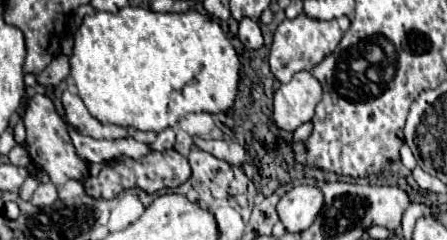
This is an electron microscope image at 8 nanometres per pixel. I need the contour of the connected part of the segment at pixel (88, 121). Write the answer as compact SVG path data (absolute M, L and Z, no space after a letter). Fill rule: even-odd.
M64 91L62 103L64 103L64 109L66 109L68 123L76 131L80 131L82 135L90 135L94 139L122 139L122 137L128 137L124 127L102 125L98 119L94 119L88 113L88 109L84 107L84 103L82 103L82 99L78 95L72 95L70 91Z

